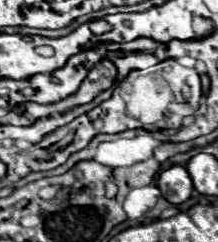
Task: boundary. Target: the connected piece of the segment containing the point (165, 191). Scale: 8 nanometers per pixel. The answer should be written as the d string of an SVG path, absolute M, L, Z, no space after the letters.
M174 165L166 171L160 173L158 177L158 187L162 191L162 197L168 199L172 205L180 205L190 199L194 191L194 183L182 165Z

